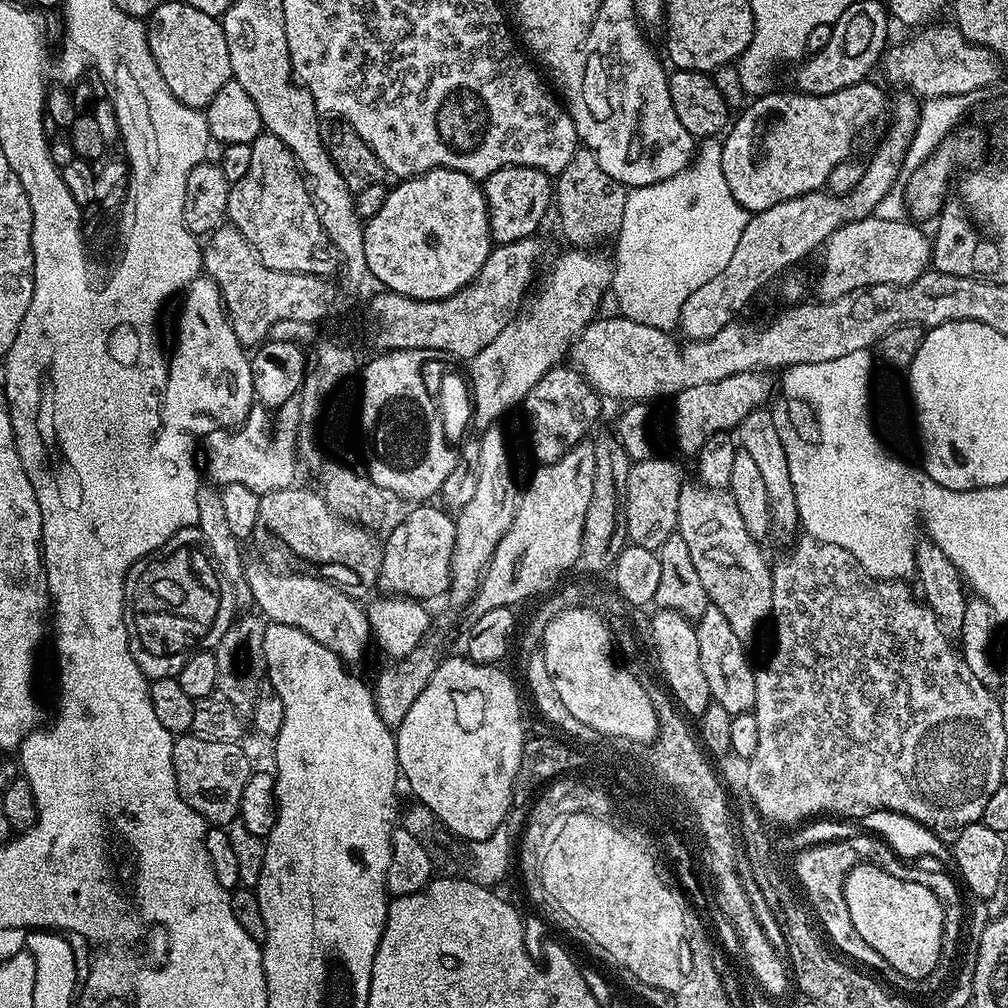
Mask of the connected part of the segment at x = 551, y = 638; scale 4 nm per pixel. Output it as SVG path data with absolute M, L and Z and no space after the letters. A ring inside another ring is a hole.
M568 609L560 615L553 615L552 621L545 628L542 645L546 669L553 678L559 697L563 699L563 705L570 710L574 718L578 718L579 722L585 723L602 735L616 733L632 736L636 741L647 740L655 728L654 707L651 706L646 690L642 688L635 675L627 667L619 668L612 661L612 637L614 632L609 628L607 621L590 609Z

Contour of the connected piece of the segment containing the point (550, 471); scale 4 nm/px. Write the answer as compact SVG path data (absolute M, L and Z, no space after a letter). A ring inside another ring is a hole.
M584 447L570 449L555 464L537 467L532 481L529 484L527 481L520 493L520 509L514 522L502 536L502 542L498 542L480 579L480 589L474 597L477 613L517 606L531 596L539 597L561 583L563 572L581 563L584 523L594 494L594 466L598 455L597 449Z

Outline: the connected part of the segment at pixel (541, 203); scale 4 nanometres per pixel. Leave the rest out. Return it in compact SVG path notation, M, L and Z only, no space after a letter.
M506 166L482 181L488 203L488 221L496 244L513 244L537 235L544 215L554 204L554 180L547 172L530 166Z

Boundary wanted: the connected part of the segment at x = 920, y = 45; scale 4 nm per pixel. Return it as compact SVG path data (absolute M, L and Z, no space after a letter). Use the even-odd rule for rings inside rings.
M951 23L935 24L919 29L919 33L912 38L896 46L891 45L885 51L880 70L892 83L908 89L917 98L928 100L943 95L971 97L979 88L988 88L999 82L1002 67L1000 57L970 42Z

